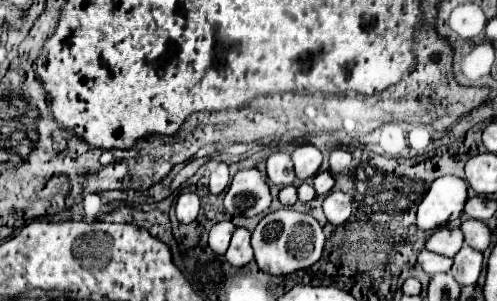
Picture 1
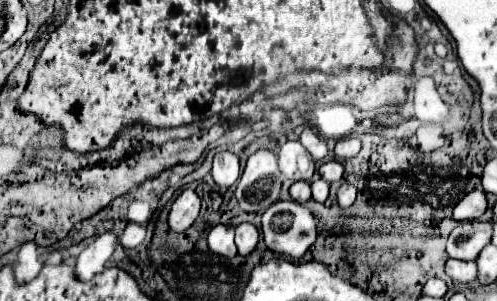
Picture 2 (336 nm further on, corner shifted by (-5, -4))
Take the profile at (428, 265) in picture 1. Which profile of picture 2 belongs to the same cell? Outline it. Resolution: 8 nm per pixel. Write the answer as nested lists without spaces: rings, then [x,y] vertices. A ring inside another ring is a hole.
[[[449,258],[445,262],[445,274],[453,280],[453,282],[461,282],[461,284],[469,284],[475,280],[477,276],[477,266],[475,262],[465,262],[465,260],[453,260]]]

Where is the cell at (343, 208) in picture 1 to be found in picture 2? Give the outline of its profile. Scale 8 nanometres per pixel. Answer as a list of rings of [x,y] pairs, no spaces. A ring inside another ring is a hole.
[[[343,184],[339,190],[337,190],[337,202],[341,208],[349,208],[353,202],[355,202],[355,194],[357,194],[357,188],[351,186],[351,184]]]

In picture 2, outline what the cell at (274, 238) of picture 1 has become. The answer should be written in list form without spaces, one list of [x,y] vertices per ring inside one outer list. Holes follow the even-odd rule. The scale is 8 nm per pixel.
[[[293,200],[269,206],[261,218],[261,230],[265,246],[271,252],[293,260],[301,260],[317,238],[313,214]]]

